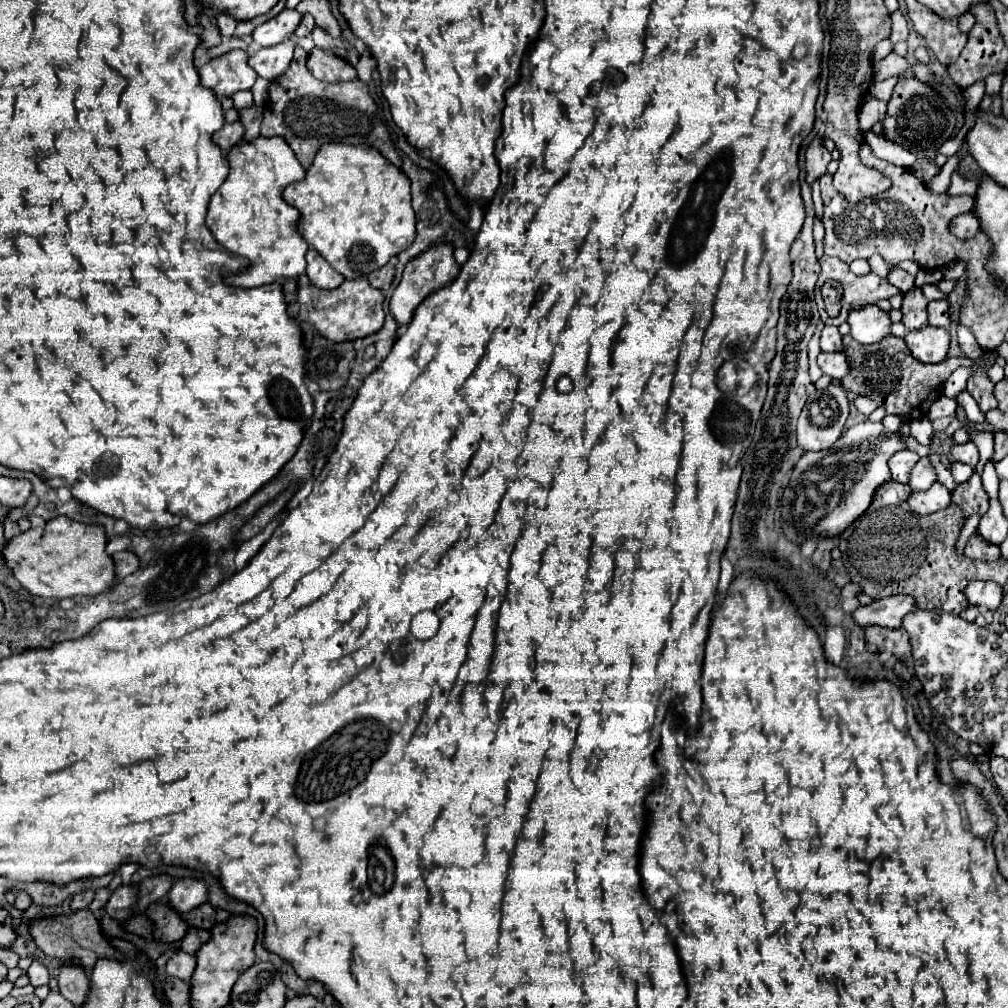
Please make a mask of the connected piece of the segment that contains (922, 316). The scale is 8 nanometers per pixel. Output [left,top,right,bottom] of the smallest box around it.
[902,288,928,330]

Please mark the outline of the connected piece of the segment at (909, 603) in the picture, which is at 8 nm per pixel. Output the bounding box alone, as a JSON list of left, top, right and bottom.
[852,596,914,628]

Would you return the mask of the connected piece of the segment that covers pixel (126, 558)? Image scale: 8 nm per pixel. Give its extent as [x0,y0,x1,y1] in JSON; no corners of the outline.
[112,550,140,580]

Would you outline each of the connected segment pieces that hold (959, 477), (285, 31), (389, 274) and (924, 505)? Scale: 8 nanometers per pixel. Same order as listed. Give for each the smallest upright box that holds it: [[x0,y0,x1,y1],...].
[[950,462,974,484],[252,10,302,46],[368,264,394,290],[908,482,950,516]]

